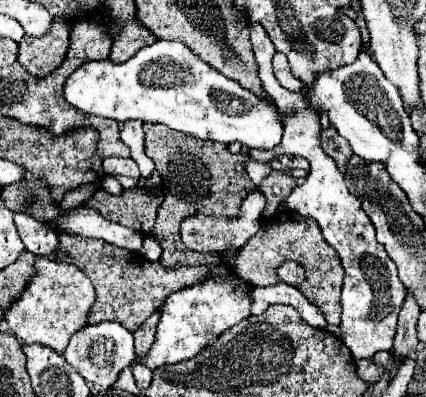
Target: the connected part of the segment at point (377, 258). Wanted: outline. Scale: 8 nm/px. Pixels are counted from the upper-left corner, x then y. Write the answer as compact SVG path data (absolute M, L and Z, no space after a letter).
M250 24L250 40L254 46L254 58L258 64L258 76L264 90L280 108L288 110L288 120L284 126L282 144L273 150L263 151L250 149L248 154L255 160L270 163L279 155L302 156L310 162L308 184L302 184L292 190L286 198L286 210L298 212L300 216L314 218L320 224L324 240L338 252L344 268L344 286L342 286L342 322L344 332L342 342L350 348L356 360L370 358L378 350L390 350L396 336L396 322L400 308L406 298L406 288L398 278L398 268L394 260L386 254L386 248L374 238L374 226L368 216L362 212L360 200L352 196L344 184L344 174L338 170L336 162L322 150L320 132L322 132L320 111L315 108L304 108L304 96L282 88L272 74L272 56L276 46L266 36L260 24Z

